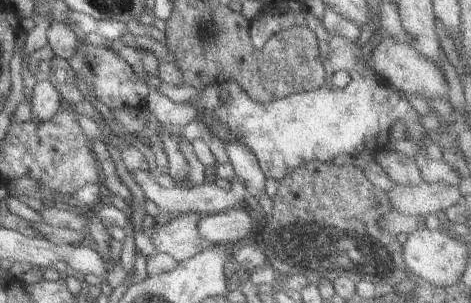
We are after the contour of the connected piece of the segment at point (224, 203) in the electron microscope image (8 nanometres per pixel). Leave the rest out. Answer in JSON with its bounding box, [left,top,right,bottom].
[131,170,246,216]

